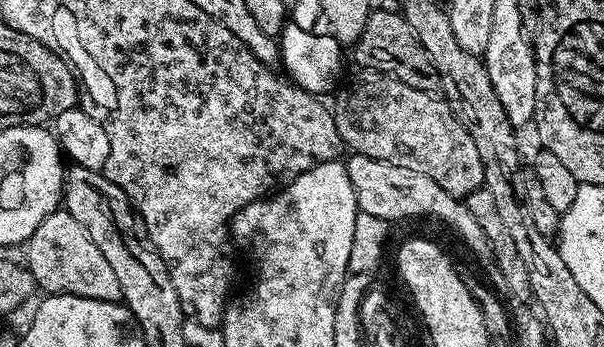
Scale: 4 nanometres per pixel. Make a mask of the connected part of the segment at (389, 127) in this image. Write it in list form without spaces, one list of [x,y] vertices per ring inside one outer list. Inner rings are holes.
[[[361,69],[356,73],[360,74],[354,75],[344,87],[341,85],[335,91],[336,103],[331,103],[330,106],[334,124],[338,124],[338,136],[342,136],[349,151],[422,172],[422,176],[430,176],[430,180],[461,200],[467,198],[470,192],[483,187],[484,165],[478,156],[478,148],[474,140],[470,140],[470,132],[462,128],[443,97],[426,90],[410,88],[410,84],[402,84],[402,80],[391,78],[389,74],[377,70]]]

